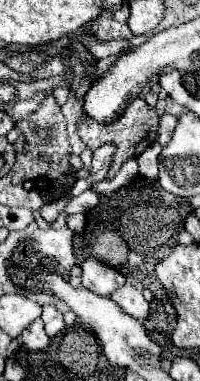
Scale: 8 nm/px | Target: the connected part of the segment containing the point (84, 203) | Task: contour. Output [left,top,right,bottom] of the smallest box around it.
[63,190,99,214]

